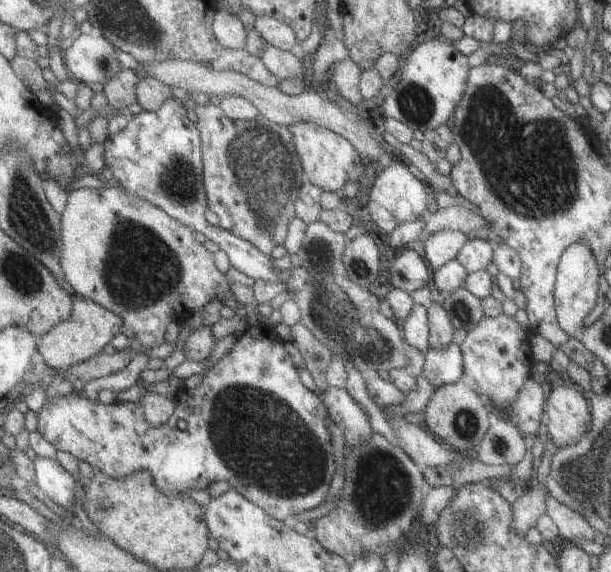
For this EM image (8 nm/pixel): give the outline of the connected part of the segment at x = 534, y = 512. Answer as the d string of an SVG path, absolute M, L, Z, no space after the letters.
M543 482L534 488L527 489L514 503L511 503L513 526L518 533L526 534L546 511L546 498L549 492Z

